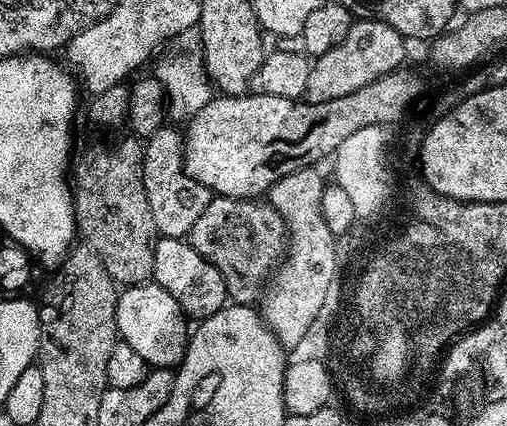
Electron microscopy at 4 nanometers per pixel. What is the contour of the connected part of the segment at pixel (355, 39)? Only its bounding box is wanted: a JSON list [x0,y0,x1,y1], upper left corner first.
[306,17,403,103]

